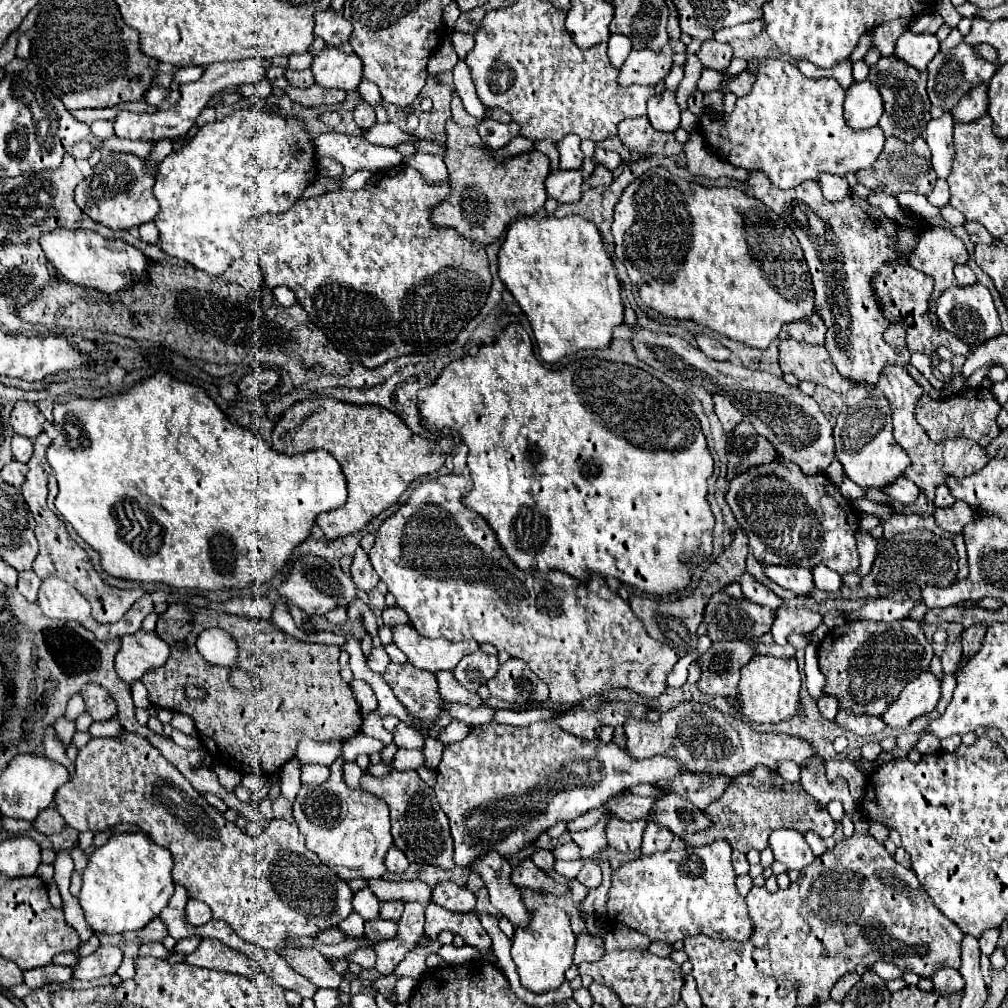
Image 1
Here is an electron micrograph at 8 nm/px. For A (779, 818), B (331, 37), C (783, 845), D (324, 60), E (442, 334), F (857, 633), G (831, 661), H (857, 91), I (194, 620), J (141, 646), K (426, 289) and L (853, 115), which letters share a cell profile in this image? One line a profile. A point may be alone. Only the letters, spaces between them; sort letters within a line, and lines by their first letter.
A
B
C
D
E K
F G
H L
I
J

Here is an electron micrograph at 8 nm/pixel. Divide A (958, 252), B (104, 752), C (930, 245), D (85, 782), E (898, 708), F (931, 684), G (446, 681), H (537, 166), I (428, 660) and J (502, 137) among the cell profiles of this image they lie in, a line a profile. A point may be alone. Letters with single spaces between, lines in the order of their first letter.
A C
B D
E F
G
H
I
J

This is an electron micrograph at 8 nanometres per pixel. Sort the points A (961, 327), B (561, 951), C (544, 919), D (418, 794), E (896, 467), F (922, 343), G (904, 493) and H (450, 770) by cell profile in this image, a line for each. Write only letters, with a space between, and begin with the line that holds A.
A
B C
D
E
F
G
H

